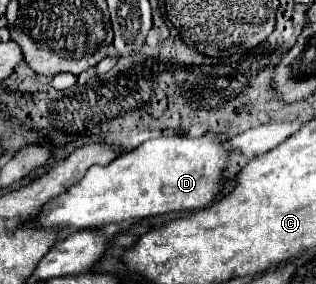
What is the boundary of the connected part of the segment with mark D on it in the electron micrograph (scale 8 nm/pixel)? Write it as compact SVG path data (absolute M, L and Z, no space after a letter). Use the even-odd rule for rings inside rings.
M171 135L171 137L157 137L149 139L143 145L135 147L133 151L121 153L109 165L93 165L85 177L75 183L69 191L53 197L41 211L39 223L43 227L71 227L71 231L79 229L93 229L103 227L109 223L121 223L125 219L139 219L139 217L155 217L165 215L171 211L197 211L207 207L217 193L223 189L221 175L227 169L227 151L223 149L223 141L217 135L205 137L187 137L187 135Z

